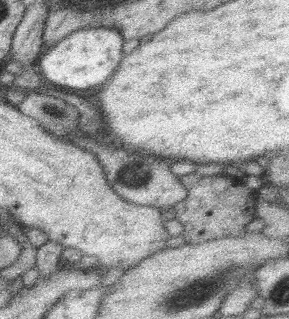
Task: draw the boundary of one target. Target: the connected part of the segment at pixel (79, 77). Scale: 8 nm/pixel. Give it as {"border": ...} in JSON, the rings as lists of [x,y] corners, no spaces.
{"border":[[[116,28],[82,29],[68,34],[52,48],[40,55],[41,79],[44,83],[54,84],[72,91],[88,91],[104,85],[124,57],[124,39]]]}

